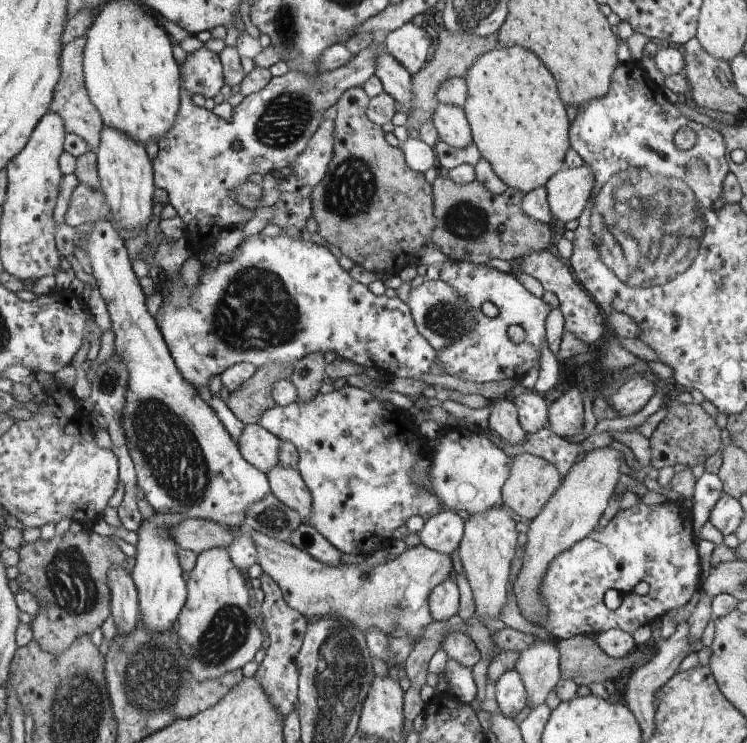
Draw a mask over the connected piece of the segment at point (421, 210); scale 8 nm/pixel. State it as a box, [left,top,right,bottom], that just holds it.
[312,87,436,281]

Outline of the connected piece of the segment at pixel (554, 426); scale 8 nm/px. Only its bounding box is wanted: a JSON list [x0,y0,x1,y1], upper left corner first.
[549,388,584,439]

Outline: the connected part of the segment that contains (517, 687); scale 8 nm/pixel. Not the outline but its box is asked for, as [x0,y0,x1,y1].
[494,670,528,718]

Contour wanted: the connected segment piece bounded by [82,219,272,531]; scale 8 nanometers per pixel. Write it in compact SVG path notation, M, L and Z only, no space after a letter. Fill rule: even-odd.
M106 219L92 223L90 232L82 232L86 262L92 266L92 274L108 306L115 336L114 352L125 362L129 371L129 388L126 390L121 424L130 457L134 461L137 486L142 489L144 499L156 513L176 513L184 520L205 519L232 531L243 529L248 510L272 492L267 474L242 458L237 442L220 417L198 396L194 385L189 384L176 368L177 364L174 364L173 356L170 356L171 353L162 340L161 330L158 330L154 322L155 318L146 310L144 294L132 270L126 246L118 236L114 224Z

